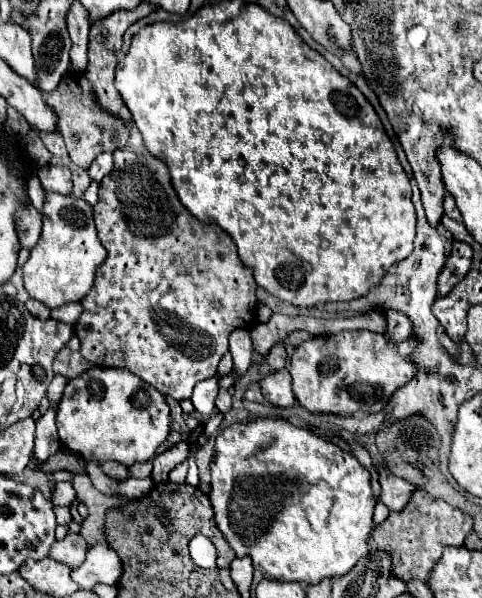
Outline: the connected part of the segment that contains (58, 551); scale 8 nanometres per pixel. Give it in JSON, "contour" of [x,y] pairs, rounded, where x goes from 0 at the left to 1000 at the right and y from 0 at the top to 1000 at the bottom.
{"contour":[[[145,890],[133,903],[116,903],[104,916],[104,933],[120,936],[120,940],[137,940],[145,950],[162,950],[174,933],[178,933],[178,920],[183,920],[183,906],[174,903],[170,893],[154,893]]]}

